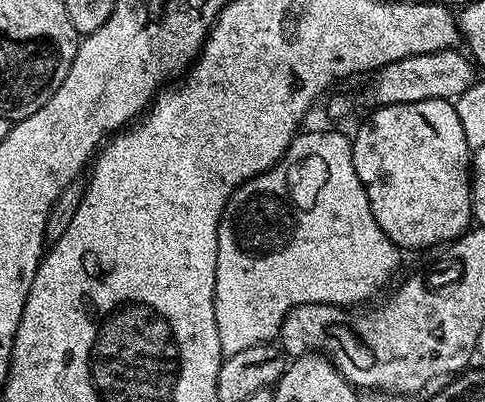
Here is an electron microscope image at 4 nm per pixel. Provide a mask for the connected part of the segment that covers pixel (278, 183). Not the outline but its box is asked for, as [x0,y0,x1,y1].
[214,131,400,357]

